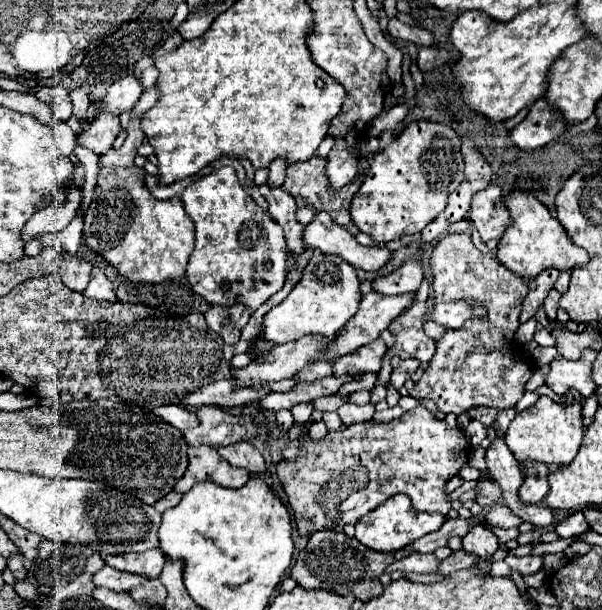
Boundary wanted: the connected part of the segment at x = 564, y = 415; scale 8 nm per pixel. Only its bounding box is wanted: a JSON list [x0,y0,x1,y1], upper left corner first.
[505,392,583,464]

